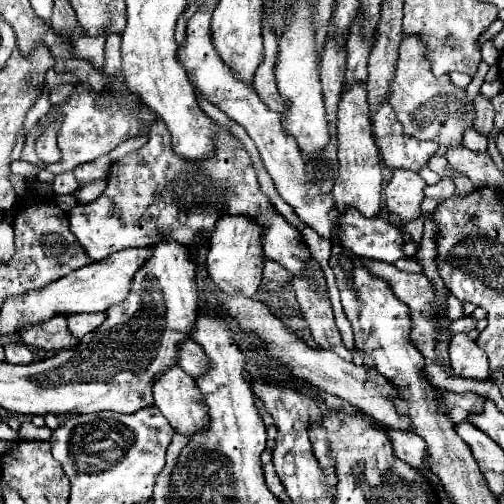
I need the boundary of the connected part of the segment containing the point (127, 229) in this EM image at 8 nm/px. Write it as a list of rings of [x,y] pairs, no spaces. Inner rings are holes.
[[[157,120],[151,126],[149,142],[111,166],[105,192],[89,204],[77,204],[69,212],[71,232],[75,232],[87,254],[99,262],[125,248],[149,246],[149,242],[157,242],[157,234],[165,234],[165,238],[173,238],[185,246],[195,246],[201,236],[211,236],[223,210],[229,214],[245,214],[257,218],[265,228],[265,258],[279,262],[291,274],[309,274],[309,278],[317,278],[327,290],[319,262],[313,258],[313,266],[305,266],[305,250],[309,248],[301,246],[301,234],[297,234],[297,228],[277,214],[273,204],[259,190],[253,162],[243,144],[227,128],[217,126],[215,146],[215,158],[203,162],[177,158],[165,122]]]

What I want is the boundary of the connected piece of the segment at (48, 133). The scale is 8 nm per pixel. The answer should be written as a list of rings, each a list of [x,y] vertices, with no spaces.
[[[51,122],[49,128],[45,128],[45,132],[37,138],[37,156],[43,164],[53,164],[61,160],[61,150],[57,148],[57,130],[59,130],[59,122]]]

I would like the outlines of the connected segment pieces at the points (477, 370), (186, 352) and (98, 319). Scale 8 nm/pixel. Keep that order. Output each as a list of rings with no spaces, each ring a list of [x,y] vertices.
[[[455,334],[449,344],[451,368],[461,378],[471,380],[487,380],[489,378],[489,364],[485,352],[467,338],[467,334]]]
[[[183,340],[179,344],[179,366],[197,380],[197,374],[209,366],[209,358],[205,358],[205,352],[193,340]]]
[[[97,312],[97,314],[69,314],[67,316],[69,322],[69,332],[77,338],[83,338],[85,334],[93,332],[95,328],[99,328],[105,322],[105,312]]]

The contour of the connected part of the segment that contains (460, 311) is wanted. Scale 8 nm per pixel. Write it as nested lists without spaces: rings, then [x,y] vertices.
[[[449,296],[449,298],[447,298],[447,304],[449,304],[449,318],[451,318],[451,320],[457,320],[457,318],[463,318],[463,316],[465,316],[465,306],[463,306],[463,302],[459,302],[457,298]]]

